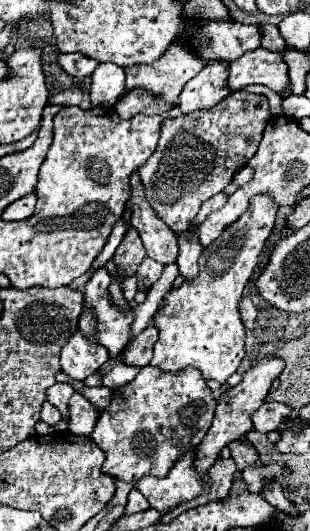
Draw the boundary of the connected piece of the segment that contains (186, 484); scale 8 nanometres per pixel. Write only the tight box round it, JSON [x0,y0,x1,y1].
[135,451,209,513]

